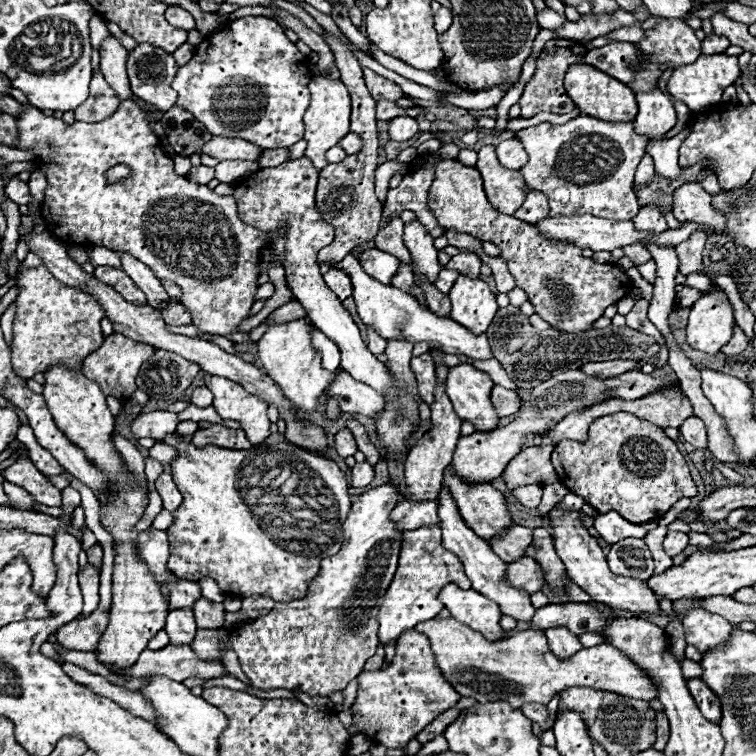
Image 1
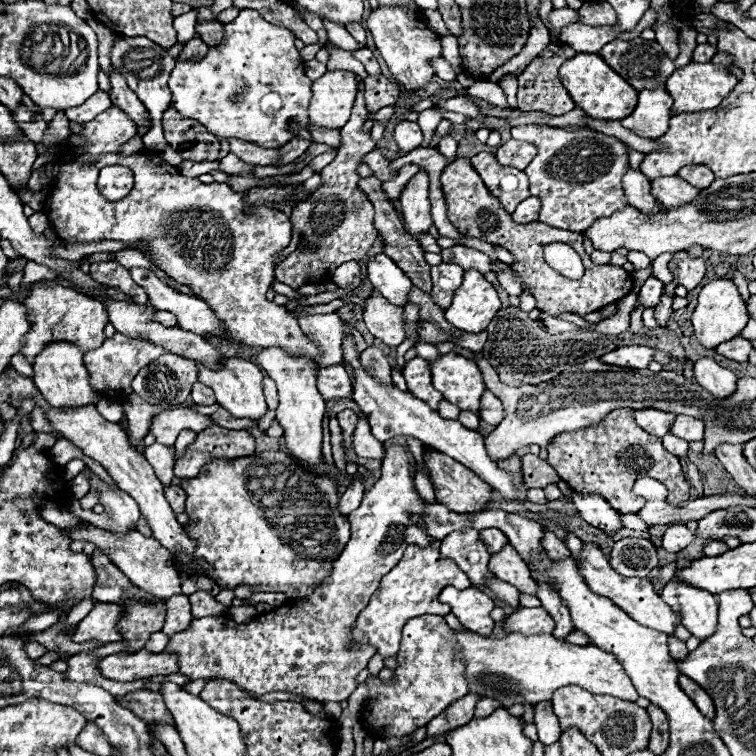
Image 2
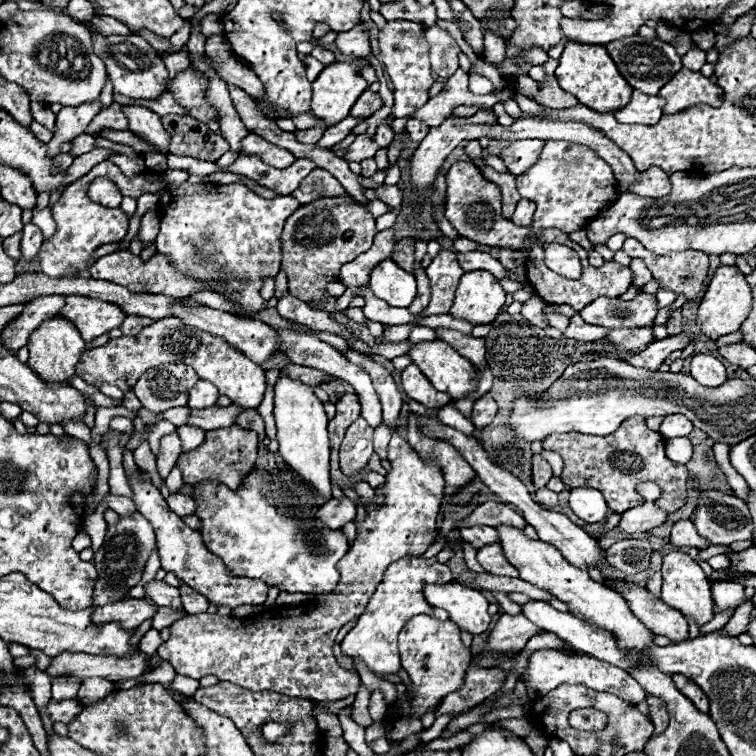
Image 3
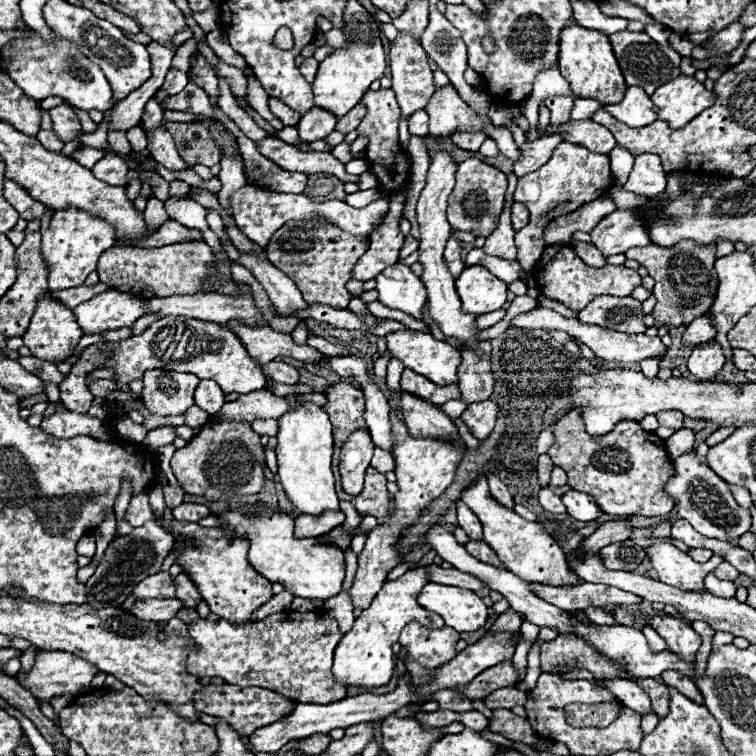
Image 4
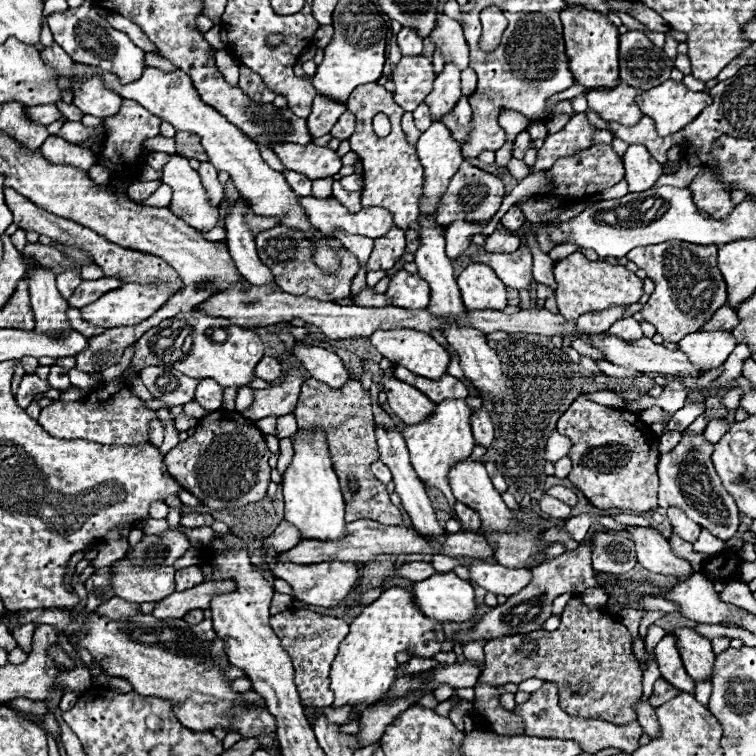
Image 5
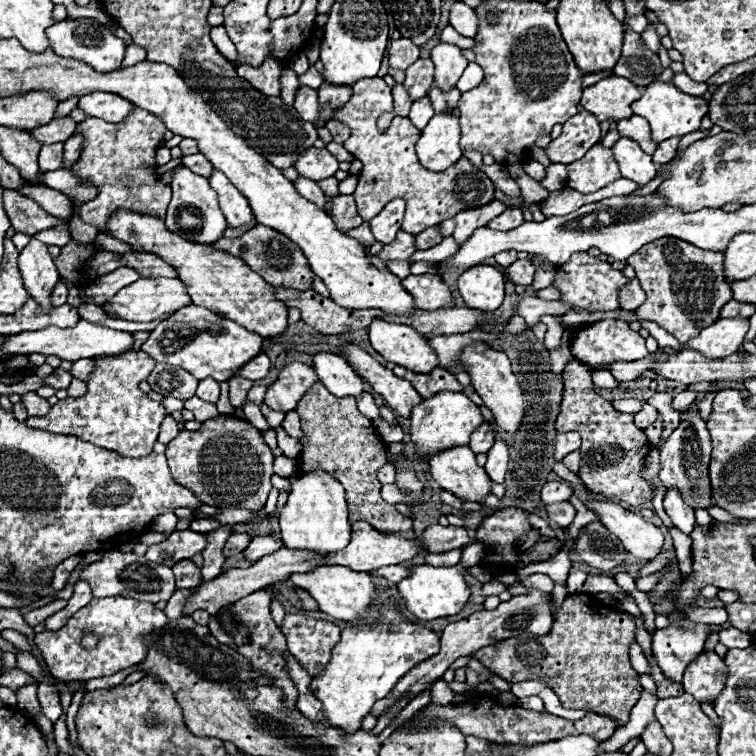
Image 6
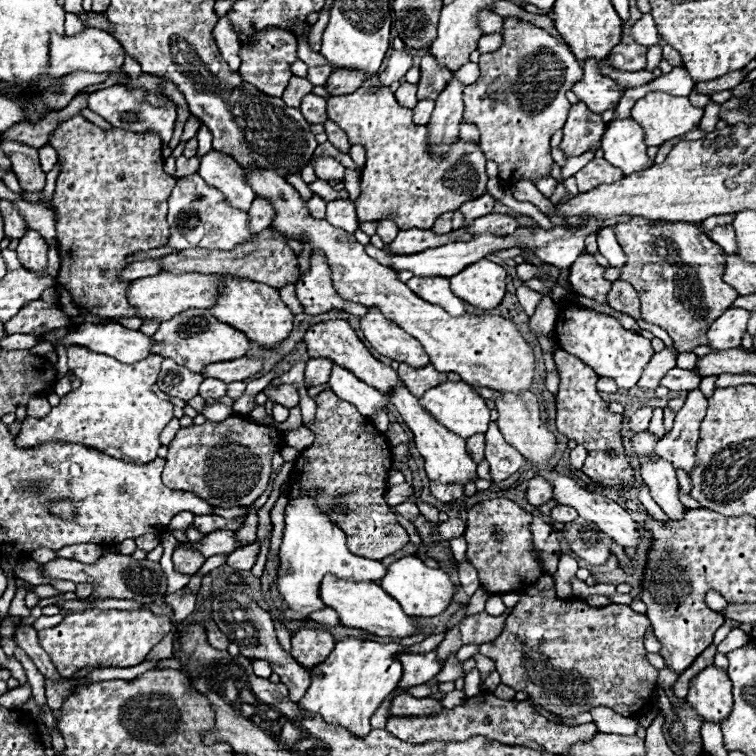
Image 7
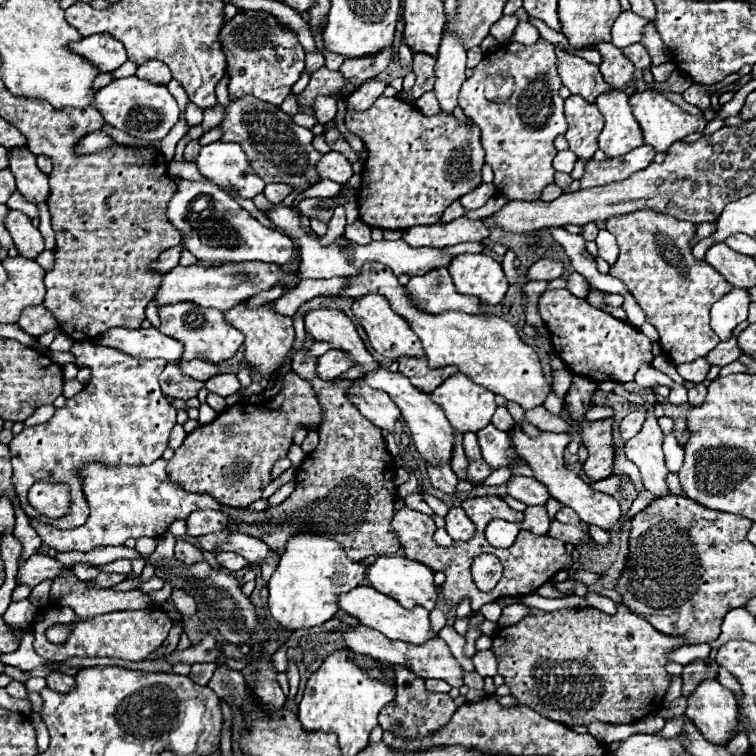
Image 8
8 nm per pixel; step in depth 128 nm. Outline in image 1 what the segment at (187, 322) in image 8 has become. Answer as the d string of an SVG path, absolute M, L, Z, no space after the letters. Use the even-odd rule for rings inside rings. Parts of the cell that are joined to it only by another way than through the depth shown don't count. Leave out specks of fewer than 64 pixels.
M112 334L112 336L106 336L104 338L104 344L94 350L92 354L88 354L82 362L82 372L98 382L100 390L106 394L106 396L116 396L118 400L128 400L132 396L132 392L136 390L136 384L134 384L134 378L140 370L140 366L144 364L144 360L148 360L150 356L154 356L154 348L148 346L148 344L140 344L136 340L128 340L126 336L120 336L120 334ZM204 374L204 386L214 394L214 408L224 420L236 420L242 424L248 440L260 444L270 436L268 404L258 396L246 392L240 384Z

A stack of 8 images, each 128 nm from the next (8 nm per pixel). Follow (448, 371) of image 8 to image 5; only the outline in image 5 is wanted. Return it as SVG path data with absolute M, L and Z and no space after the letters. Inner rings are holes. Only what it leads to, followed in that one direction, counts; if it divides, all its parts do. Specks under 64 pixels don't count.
M398 366L398 368L394 368L394 376L398 380L414 386L422 394L426 394L432 402L442 402L442 400L448 400L448 398L466 398L468 396L466 386L450 374L444 374L440 380L424 380L422 376L416 376L414 372L408 372L406 368Z

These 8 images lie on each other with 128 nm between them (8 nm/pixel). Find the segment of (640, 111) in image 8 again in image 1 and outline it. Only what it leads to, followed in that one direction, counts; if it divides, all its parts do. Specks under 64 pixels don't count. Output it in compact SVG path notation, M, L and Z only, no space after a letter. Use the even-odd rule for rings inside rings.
M714 54L714 56L700 56L696 62L686 64L686 66L678 66L672 76L666 82L668 92L684 102L692 112L702 110L706 106L712 106L716 102L720 102L722 92L734 84L740 76L740 68L738 68L738 58L736 56L726 56L726 54Z

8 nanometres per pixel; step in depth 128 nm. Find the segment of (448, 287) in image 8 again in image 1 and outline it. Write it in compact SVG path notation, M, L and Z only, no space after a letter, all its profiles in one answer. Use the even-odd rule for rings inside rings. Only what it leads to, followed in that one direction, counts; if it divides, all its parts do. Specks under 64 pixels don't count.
M372 248L372 250L366 250L360 254L360 264L364 268L364 272L372 278L376 278L378 282L382 284L392 284L392 278L396 276L398 272L398 266L400 266L400 260L388 252L382 252L378 248Z

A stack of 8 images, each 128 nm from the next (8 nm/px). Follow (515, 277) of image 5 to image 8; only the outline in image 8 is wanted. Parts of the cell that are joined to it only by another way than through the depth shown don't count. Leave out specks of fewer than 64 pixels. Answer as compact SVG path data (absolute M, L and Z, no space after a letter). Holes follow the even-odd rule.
M544 258L530 266L528 278L530 280L554 280L564 274L564 262L558 258Z

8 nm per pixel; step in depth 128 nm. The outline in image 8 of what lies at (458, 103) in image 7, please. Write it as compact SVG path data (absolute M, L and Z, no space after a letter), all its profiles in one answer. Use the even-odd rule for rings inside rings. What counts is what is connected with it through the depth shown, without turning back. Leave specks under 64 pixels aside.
M446 28L440 52L436 56L436 82L434 94L444 112L454 112L458 104L458 92L466 80L466 50L458 34Z

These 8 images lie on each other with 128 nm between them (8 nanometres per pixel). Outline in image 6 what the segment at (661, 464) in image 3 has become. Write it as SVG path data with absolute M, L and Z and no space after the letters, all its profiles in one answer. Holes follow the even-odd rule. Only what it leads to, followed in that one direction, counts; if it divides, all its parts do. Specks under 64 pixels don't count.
M578 360L566 362L562 372L562 382L564 382L564 396L556 418L556 430L558 432L576 430L582 436L582 446L580 446L582 460L578 470L582 484L594 494L616 496L632 506L642 506L644 502L650 502L652 486L644 482L644 478L640 476L642 460L650 450L646 448L648 440L644 430L634 426L632 416L614 410L608 400L604 400L594 392L590 368L580 364ZM600 448L604 450L602 454L590 454L590 452L598 452Z

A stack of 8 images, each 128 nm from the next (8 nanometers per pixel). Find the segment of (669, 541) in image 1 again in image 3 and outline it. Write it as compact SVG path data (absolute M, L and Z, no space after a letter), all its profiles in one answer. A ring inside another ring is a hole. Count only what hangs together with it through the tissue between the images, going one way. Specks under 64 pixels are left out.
M678 520L670 534L670 544L674 546L688 546L688 548L708 548L710 544L702 540L696 532L696 526L690 520Z

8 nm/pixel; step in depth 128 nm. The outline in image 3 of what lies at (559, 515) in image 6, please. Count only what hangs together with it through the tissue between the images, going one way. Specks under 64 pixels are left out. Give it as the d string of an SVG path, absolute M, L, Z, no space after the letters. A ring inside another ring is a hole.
M540 488L540 490L536 490L534 500L536 500L538 504L546 504L546 506L558 506L556 492L552 492L552 490L548 490L548 488Z

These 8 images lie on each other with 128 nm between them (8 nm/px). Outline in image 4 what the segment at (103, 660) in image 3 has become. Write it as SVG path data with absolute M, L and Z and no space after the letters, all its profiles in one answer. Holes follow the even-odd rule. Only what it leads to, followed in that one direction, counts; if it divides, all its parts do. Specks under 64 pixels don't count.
M42 648L36 652L36 660L34 666L22 674L22 676L14 676L28 692L32 692L38 700L52 700L56 696L64 696L64 694L84 694L90 688L90 680L94 678L94 674L98 672L98 668L94 664L88 664L86 660L80 660L78 656L72 656L70 652L60 652L60 650L52 650L52 652L44 652Z

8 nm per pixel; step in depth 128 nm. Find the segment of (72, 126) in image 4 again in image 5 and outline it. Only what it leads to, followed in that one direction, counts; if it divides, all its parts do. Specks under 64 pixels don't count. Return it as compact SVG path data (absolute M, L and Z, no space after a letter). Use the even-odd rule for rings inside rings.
M46 104L46 106L36 106L36 108L26 106L26 108L24 108L24 114L26 114L32 122L42 124L42 126L52 124L54 120L58 120L58 118L60 118L60 110L58 110L56 106L52 106L52 104Z

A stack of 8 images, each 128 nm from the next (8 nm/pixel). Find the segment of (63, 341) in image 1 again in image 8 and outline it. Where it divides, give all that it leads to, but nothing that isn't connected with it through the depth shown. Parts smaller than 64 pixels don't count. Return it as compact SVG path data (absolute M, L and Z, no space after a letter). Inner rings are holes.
M248 262L248 264L224 264L216 268L208 266L176 266L174 270L166 272L160 284L160 290L156 292L158 306L166 304L178 304L178 302L194 302L204 308L218 308L222 312L234 308L236 304L274 288L280 284L282 288L290 288L296 284L294 272L284 272L278 264L264 264L264 262Z

